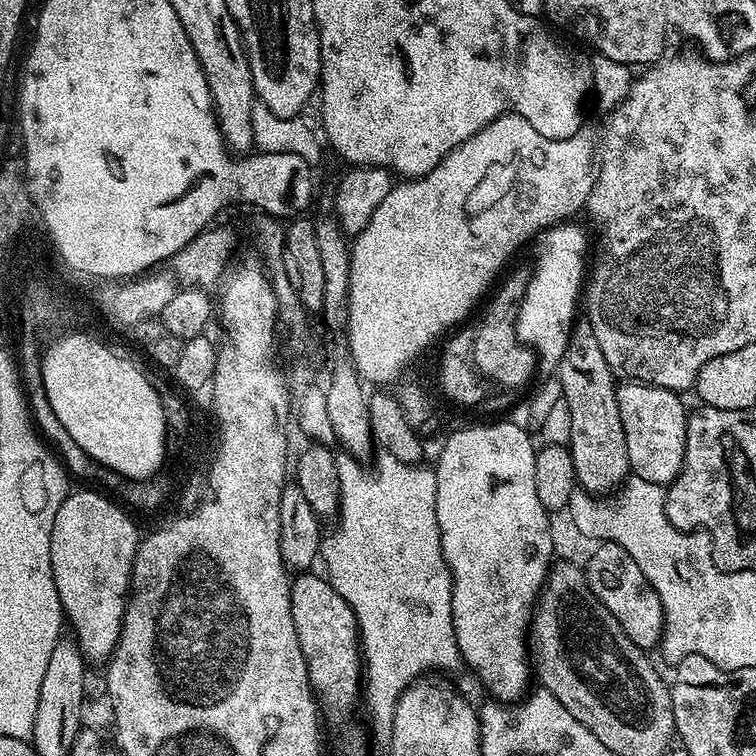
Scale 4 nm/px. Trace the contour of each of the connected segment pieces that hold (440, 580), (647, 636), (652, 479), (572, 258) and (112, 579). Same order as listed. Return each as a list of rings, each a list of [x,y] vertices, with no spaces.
[[[347,454],[336,456],[338,466],[338,490],[340,491],[340,511],[335,517],[336,529],[332,533],[323,537],[320,546],[320,556],[323,571],[326,578],[346,598],[350,610],[354,610],[356,615],[356,625],[360,631],[360,650],[362,653],[362,704],[368,707],[368,712],[372,715],[372,732],[381,742],[392,739],[392,715],[396,709],[398,698],[408,685],[419,680],[421,676],[431,673],[433,670],[444,670],[440,668],[461,667],[462,661],[460,651],[456,645],[456,635],[454,634],[454,618],[452,617],[452,571],[448,568],[446,558],[442,554],[442,542],[440,541],[440,527],[438,526],[438,510],[436,509],[436,499],[438,498],[438,482],[436,473],[431,467],[424,468],[420,464],[407,464],[400,462],[398,458],[387,454],[377,455],[376,469],[371,472],[368,468],[363,468],[361,461],[357,457]]]
[[[600,542],[595,545],[592,557],[586,563],[586,575],[590,590],[618,618],[618,626],[629,636],[639,648],[652,650],[659,645],[660,635],[664,633],[664,611],[658,594],[648,584],[648,580],[638,570],[638,562],[630,558],[630,554],[621,544]]]
[[[624,382],[617,387],[618,414],[622,418],[622,430],[626,434],[626,454],[628,467],[632,476],[637,476],[647,484],[667,486],[676,479],[684,465],[684,447],[686,446],[686,430],[688,429],[689,413],[684,412],[684,404],[677,393],[656,388],[652,384]]]
[[[576,222],[555,224],[535,237],[536,265],[531,265],[526,294],[516,319],[516,337],[536,356],[536,371],[541,377],[552,378],[560,371],[562,354],[572,337],[572,325],[578,319],[578,305],[582,300],[582,285],[586,280],[586,261],[590,256],[590,236],[587,236]]]
[[[69,491],[58,514],[54,514],[54,530],[50,538],[50,562],[54,574],[54,586],[58,590],[61,609],[66,613],[66,620],[72,623],[74,639],[84,655],[85,661],[107,661],[116,648],[116,643],[124,621],[124,605],[132,582],[132,563],[136,557],[142,539],[136,533],[136,524],[127,516],[129,513],[115,499],[107,500],[96,492]]]

